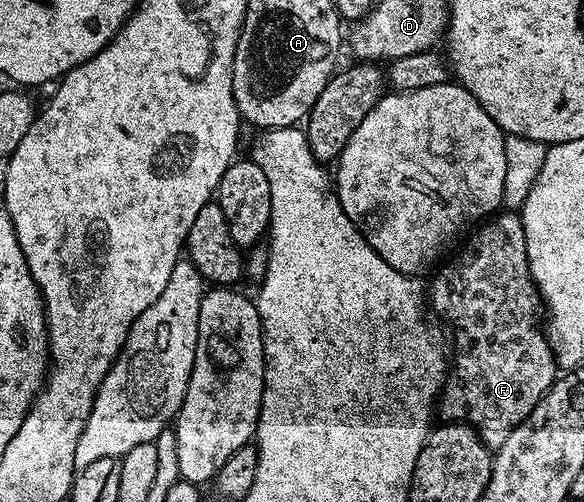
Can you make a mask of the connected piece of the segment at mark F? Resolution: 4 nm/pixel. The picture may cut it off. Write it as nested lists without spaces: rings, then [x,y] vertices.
[[[497,213],[488,221],[482,222],[480,226],[472,232],[473,236],[460,244],[461,252],[438,273],[433,279],[433,284],[427,287],[427,303],[433,311],[453,330],[453,351],[451,347],[451,366],[447,371],[445,385],[441,389],[440,396],[435,404],[435,411],[442,420],[460,421],[469,424],[477,431],[477,436],[484,441],[486,447],[496,449],[507,441],[507,437],[529,414],[539,405],[539,401],[549,392],[559,375],[559,364],[553,357],[553,349],[549,345],[546,332],[537,324],[537,310],[542,310],[543,300],[538,292],[537,286],[533,284],[533,279],[529,276],[529,262],[527,261],[527,243],[521,225],[521,216],[517,213]]]

